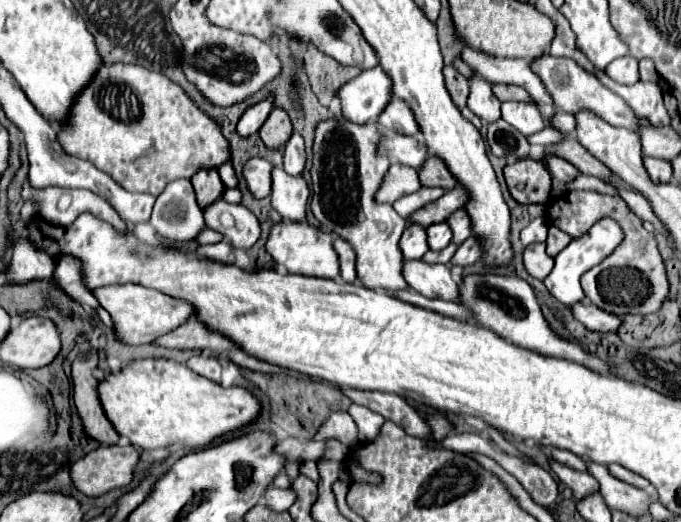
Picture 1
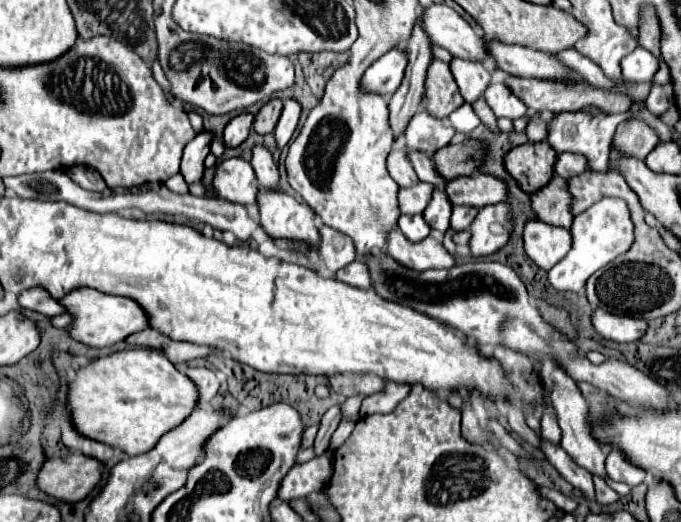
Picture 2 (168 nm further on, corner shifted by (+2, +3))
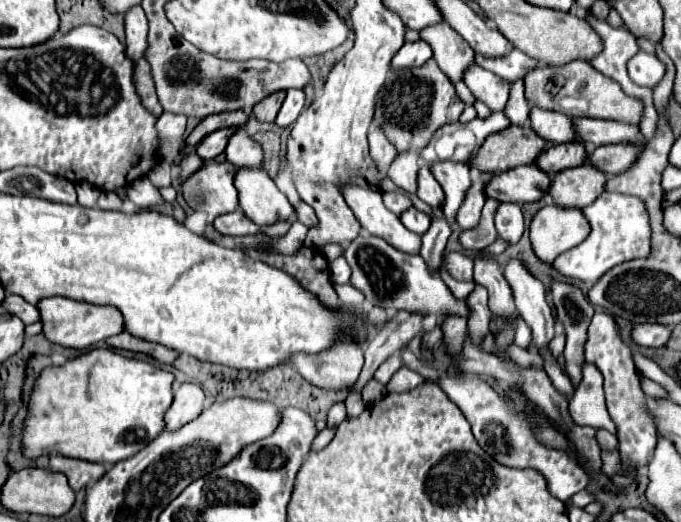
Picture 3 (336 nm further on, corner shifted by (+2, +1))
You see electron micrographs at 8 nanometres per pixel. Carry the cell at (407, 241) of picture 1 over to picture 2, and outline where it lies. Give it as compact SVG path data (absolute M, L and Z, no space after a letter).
M402 215L398 219L398 227L404 233L404 237L412 243L424 241L430 235L430 227L426 225L422 215Z

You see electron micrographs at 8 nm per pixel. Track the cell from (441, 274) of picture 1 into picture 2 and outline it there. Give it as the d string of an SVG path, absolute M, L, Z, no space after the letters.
M394 229L388 239L388 253L406 269L424 273L428 269L450 269L456 265L454 257L434 237L410 243L398 229Z

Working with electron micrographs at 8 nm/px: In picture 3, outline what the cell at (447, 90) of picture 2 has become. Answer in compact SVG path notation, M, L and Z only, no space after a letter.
M428 59L428 63L424 63L422 67L398 71L396 81L390 85L390 89L382 89L380 103L384 107L382 131L398 153L418 153L420 149L424 149L434 131L446 123L456 123L464 109L464 103L456 95L456 89L452 87L444 71L440 71L434 59Z

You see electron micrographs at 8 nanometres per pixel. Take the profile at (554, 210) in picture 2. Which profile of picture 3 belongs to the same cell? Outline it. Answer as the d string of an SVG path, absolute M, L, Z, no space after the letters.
M580 165L576 169L564 169L556 173L556 183L552 185L550 197L562 207L580 207L584 209L598 195L604 193L608 175L592 165Z

